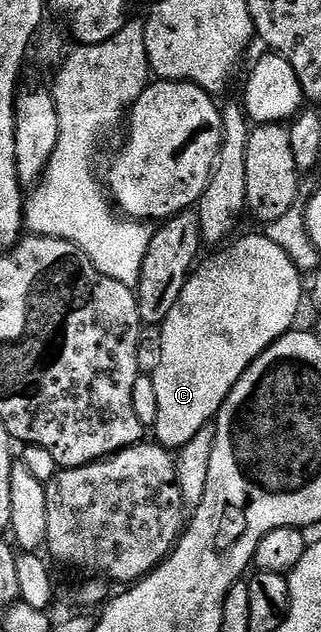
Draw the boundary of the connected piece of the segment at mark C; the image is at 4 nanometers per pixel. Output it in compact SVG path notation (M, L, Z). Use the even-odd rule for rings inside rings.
M262 232L241 237L230 246L231 253L219 253L207 262L204 260L188 276L181 299L177 299L177 307L169 311L169 319L161 326L159 362L153 371L157 393L157 419L153 432L154 440L164 449L178 451L191 439L200 436L206 430L203 428L206 425L208 428L218 417L220 407L241 375L245 375L245 371L274 341L296 328L295 320L299 317L303 297L305 301L304 274L285 250Z

